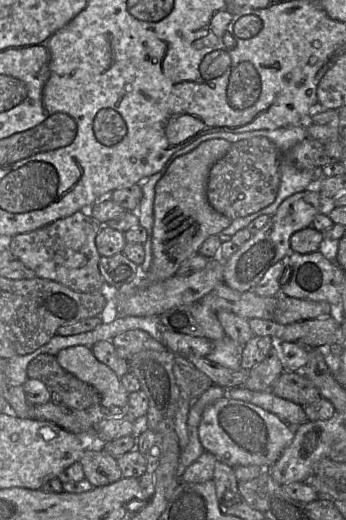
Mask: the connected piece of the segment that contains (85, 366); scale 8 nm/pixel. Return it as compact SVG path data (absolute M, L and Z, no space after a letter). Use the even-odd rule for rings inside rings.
M80 345L65 348L55 358L65 371L93 386L100 393L102 407L117 406L124 409L127 415L129 393L116 373L100 362L91 348Z

